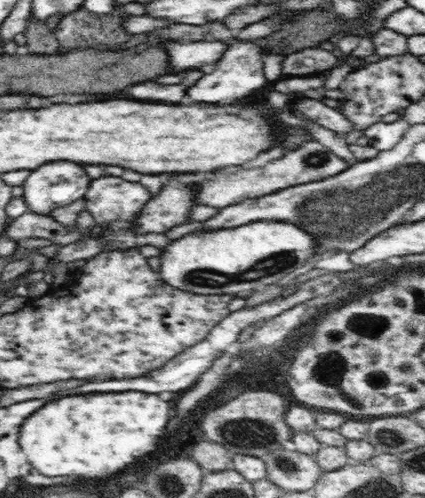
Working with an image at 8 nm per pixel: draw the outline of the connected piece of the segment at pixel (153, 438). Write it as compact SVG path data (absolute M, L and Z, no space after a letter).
M122 391L122 393L84 393L48 401L32 413L18 429L18 441L30 465L48 477L80 475L84 479L100 479L112 475L128 465L142 461L156 451L158 439L164 435L168 423L168 403L154 393Z

